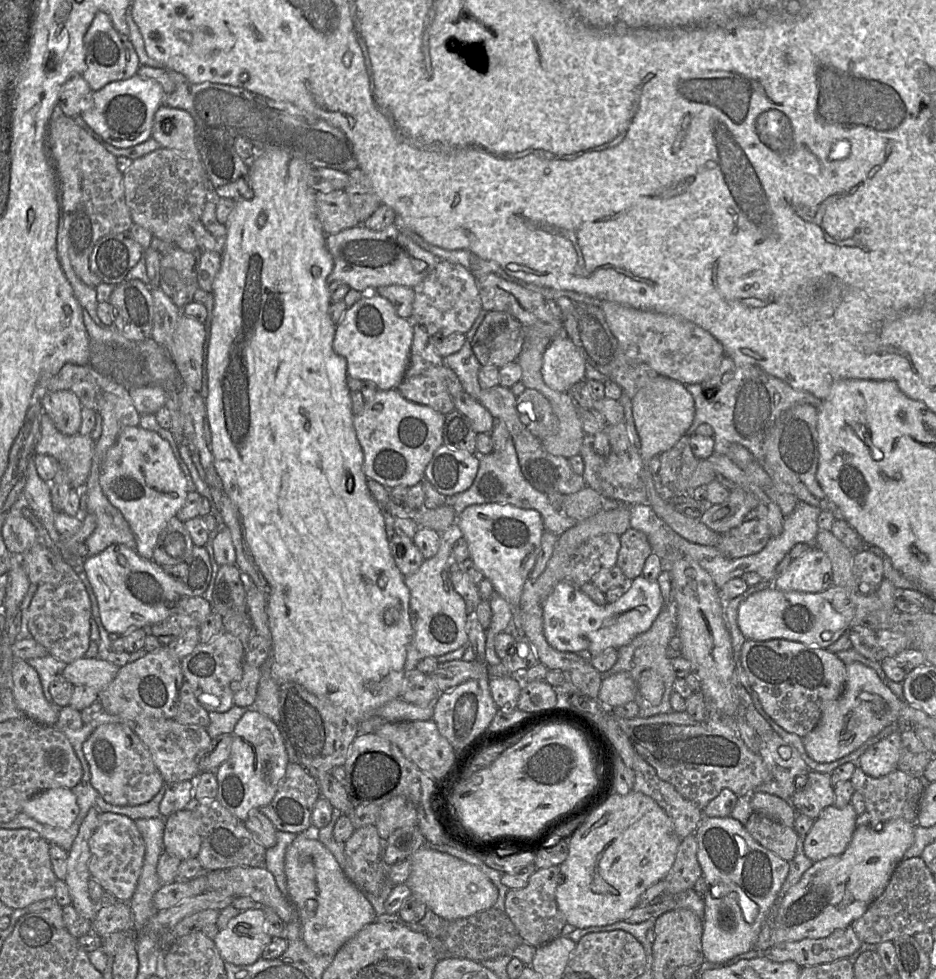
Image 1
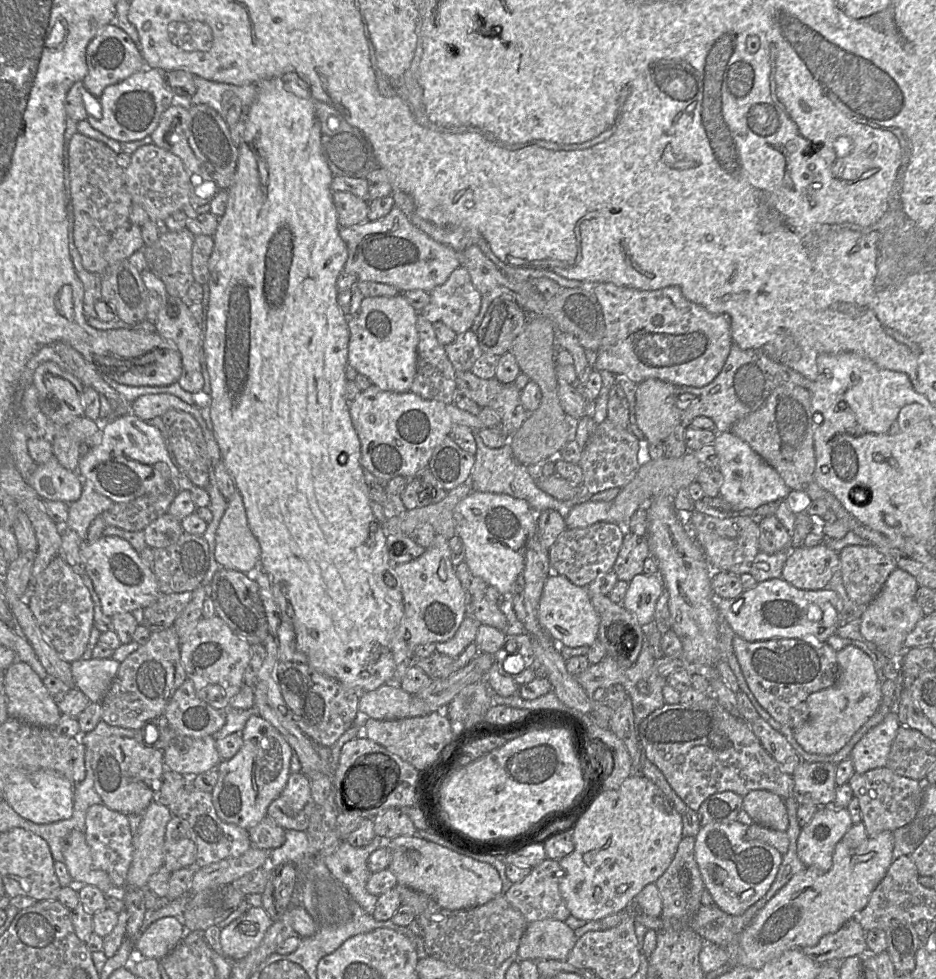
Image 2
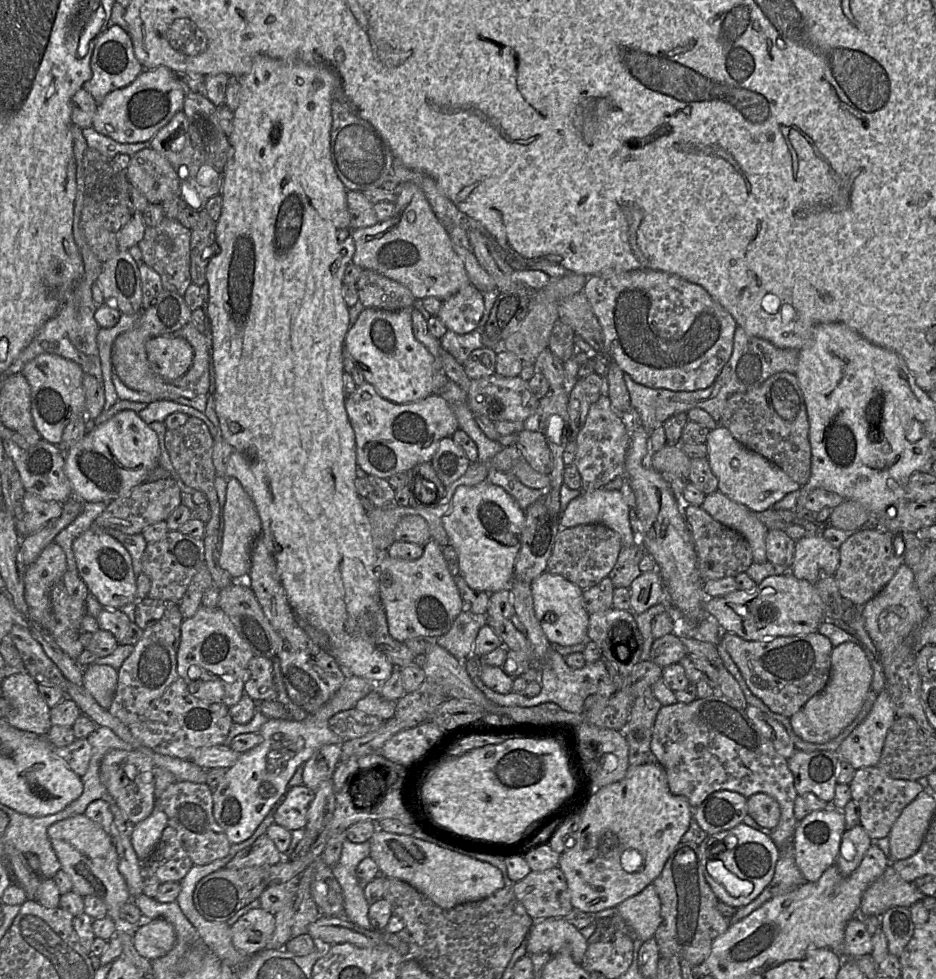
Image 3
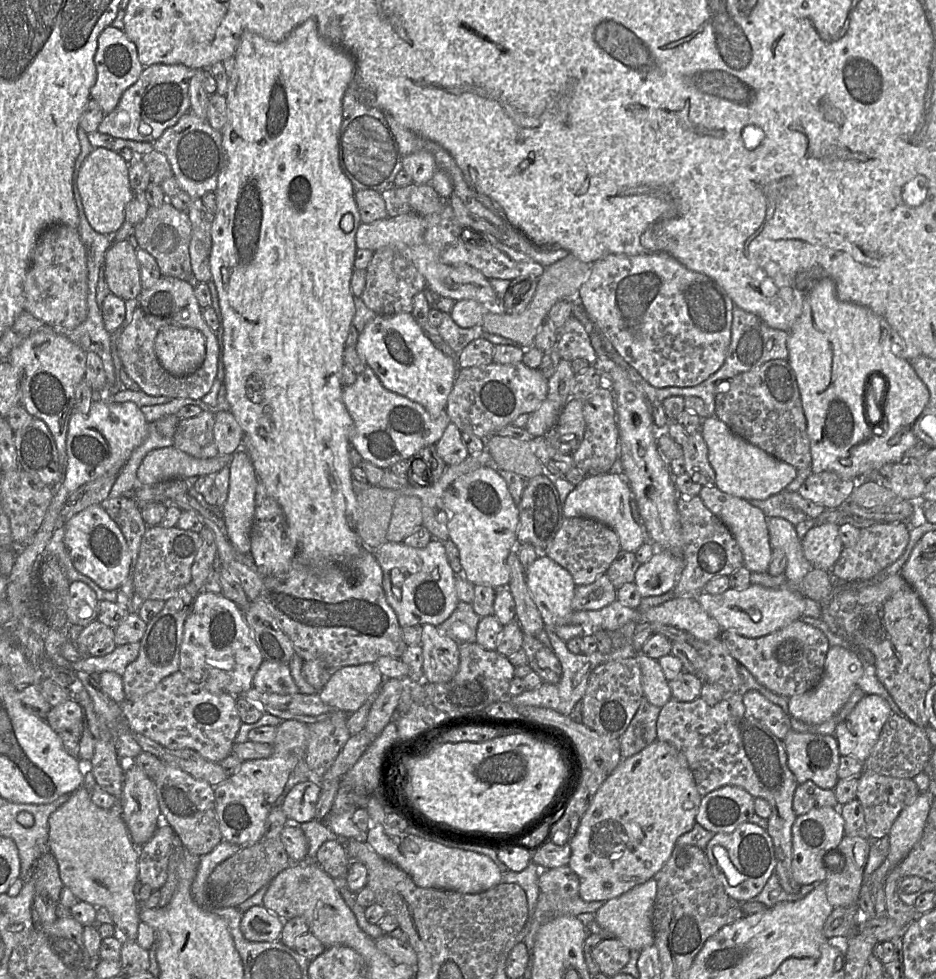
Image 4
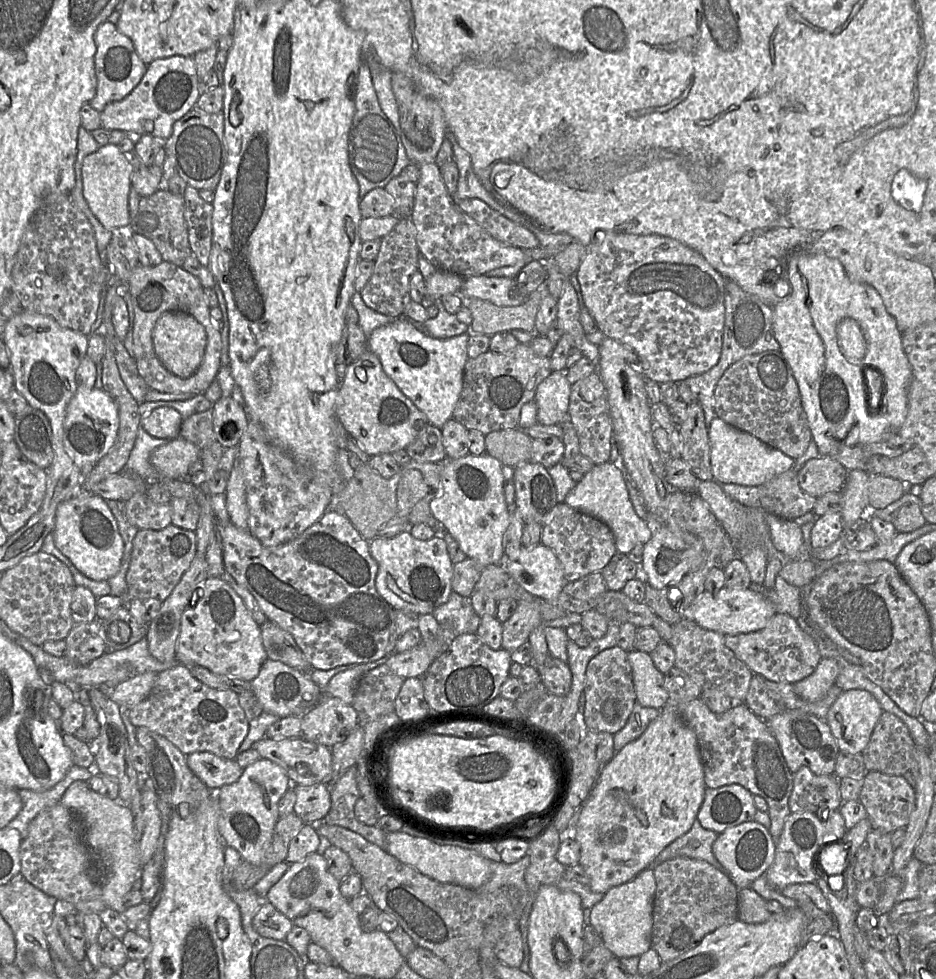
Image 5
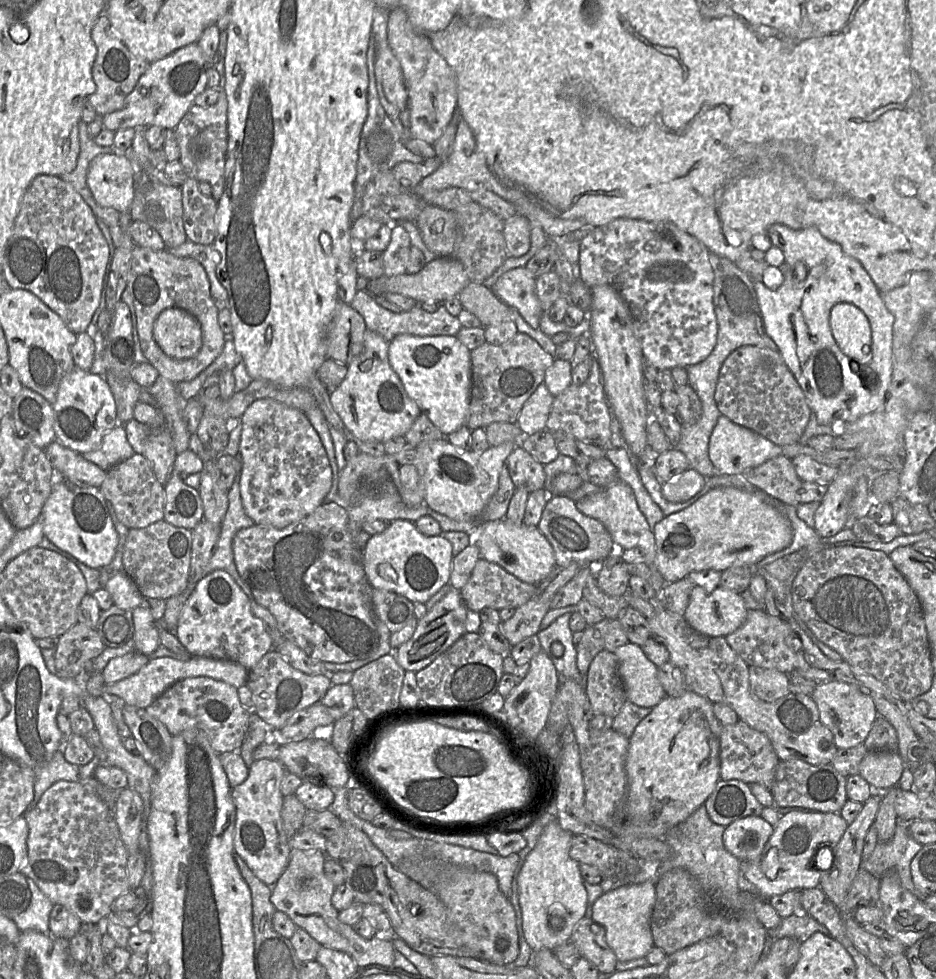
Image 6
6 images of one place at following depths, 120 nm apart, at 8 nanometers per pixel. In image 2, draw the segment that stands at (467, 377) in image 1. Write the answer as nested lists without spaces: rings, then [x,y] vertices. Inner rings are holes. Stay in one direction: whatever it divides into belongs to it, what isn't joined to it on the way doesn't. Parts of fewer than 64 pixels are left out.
[[[470,329],[465,333],[457,334],[456,339],[445,346],[445,350],[455,371],[471,371],[482,354],[477,334]]]

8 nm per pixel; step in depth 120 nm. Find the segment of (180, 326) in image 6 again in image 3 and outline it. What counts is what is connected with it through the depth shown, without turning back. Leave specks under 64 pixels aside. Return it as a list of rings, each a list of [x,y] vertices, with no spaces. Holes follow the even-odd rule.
[[[160,335],[146,342],[150,368],[165,380],[176,380],[191,367],[194,351],[191,344],[178,336]]]

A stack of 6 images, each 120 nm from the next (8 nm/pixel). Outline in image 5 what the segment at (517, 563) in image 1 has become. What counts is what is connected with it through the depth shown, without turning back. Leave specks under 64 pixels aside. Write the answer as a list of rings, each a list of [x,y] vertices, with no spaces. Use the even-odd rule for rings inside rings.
[[[484,453],[479,456],[467,454],[458,459],[445,458],[442,461],[441,484],[430,502],[433,516],[442,523],[457,541],[459,548],[483,568],[490,564],[500,564],[504,555],[503,535],[510,521],[510,507],[506,504],[503,492],[502,463]]]

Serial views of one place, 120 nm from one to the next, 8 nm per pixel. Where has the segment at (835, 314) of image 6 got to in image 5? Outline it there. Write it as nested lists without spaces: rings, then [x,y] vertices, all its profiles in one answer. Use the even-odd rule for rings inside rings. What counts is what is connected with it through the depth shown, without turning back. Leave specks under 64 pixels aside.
[[[851,318],[842,319],[836,327],[840,350],[845,358],[860,364],[866,354],[866,341],[859,324]]]

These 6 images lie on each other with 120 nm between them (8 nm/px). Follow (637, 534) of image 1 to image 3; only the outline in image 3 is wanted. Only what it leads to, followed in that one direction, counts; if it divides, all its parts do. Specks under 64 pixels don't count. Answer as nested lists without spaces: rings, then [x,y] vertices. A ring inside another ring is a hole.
[[[636,544],[621,547],[617,561],[609,573],[615,588],[629,588],[632,581],[642,573],[639,563],[645,553],[645,550]]]

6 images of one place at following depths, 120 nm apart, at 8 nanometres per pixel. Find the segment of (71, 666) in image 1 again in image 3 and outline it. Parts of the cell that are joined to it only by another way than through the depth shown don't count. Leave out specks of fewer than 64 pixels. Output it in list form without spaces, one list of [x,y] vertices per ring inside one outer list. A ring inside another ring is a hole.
[[[92,663],[84,668],[83,686],[105,709],[112,703],[118,681],[118,669]]]

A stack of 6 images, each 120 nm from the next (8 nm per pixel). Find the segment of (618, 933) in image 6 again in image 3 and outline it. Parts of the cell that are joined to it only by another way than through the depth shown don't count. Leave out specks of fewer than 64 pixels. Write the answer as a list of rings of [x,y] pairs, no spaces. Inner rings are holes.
[[[653,883],[616,907],[617,914],[642,941],[654,937],[661,924],[661,901]]]

